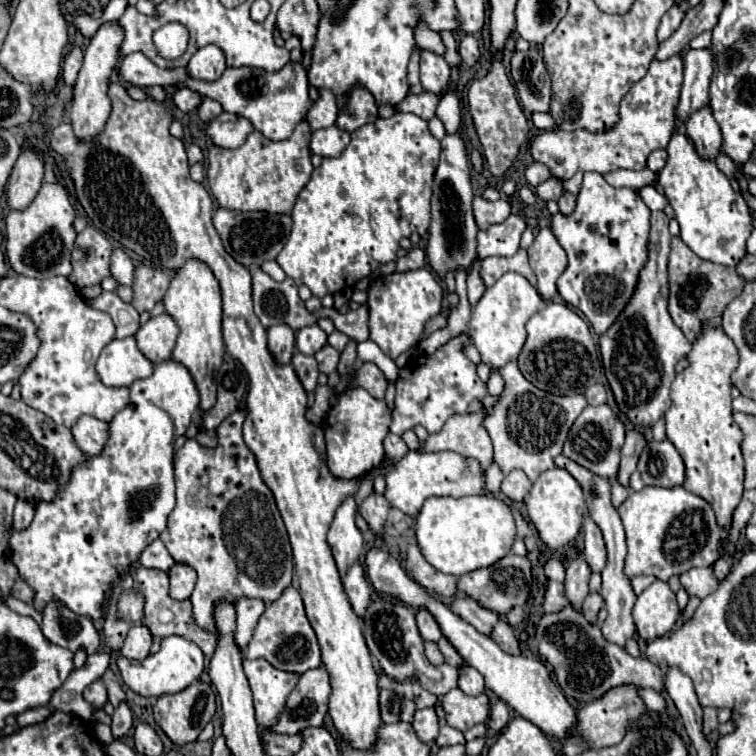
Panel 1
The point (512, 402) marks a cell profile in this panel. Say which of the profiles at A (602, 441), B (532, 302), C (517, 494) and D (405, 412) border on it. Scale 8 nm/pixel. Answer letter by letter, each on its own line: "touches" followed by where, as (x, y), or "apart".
A: touches (571, 427)
B: touches (507, 363)
C: touches (522, 471)
D: touches (496, 404)

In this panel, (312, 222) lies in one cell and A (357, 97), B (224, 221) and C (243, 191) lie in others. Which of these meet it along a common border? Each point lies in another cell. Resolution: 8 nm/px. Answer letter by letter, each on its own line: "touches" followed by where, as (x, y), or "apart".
A: touches (364, 125)
B: touches (287, 239)
C: touches (300, 191)

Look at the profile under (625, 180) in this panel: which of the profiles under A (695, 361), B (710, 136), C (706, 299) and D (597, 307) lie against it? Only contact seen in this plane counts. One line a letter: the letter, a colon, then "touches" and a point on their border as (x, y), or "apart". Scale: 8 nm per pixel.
A: apart
B: apart
C: apart
D: touches (617, 187)

